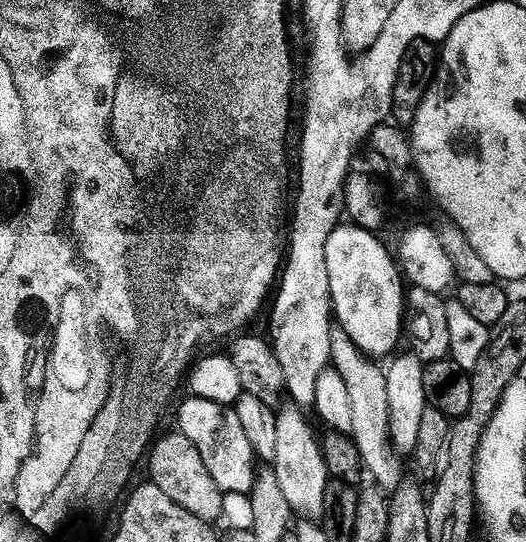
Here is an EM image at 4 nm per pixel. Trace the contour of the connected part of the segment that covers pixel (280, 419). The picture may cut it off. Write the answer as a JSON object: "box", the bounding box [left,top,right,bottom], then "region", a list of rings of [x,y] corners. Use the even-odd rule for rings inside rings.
{"box":[270,404,330,519],"region":[[[287,404],[272,425],[276,434],[275,451],[270,461],[276,474],[276,482],[290,508],[305,519],[321,519],[323,512],[323,492],[330,481],[330,475],[322,458],[319,439],[306,420],[306,414],[298,407]]]}

